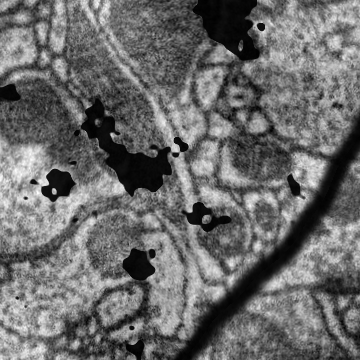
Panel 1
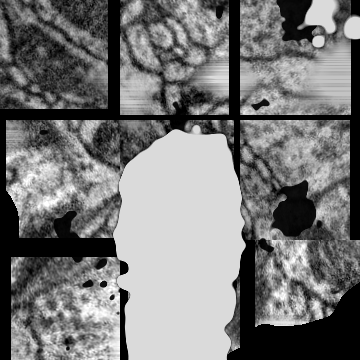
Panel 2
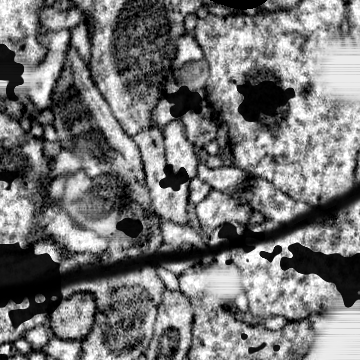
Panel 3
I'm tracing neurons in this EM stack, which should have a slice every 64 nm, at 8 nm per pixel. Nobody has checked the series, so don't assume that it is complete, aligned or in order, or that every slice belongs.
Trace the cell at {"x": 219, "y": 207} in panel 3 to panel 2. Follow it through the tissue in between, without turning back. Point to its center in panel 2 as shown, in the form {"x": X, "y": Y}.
{"x": 198, "y": 110}

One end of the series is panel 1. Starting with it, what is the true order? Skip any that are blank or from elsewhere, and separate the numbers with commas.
1, 2, 3

